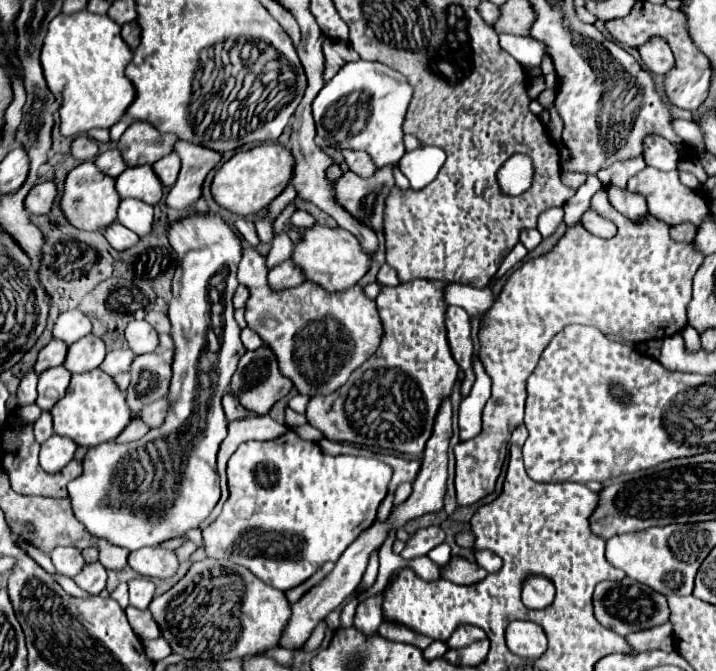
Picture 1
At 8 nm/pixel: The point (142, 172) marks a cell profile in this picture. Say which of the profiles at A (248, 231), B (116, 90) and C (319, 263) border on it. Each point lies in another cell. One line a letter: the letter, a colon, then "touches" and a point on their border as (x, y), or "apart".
A: apart
B: apart
C: apart

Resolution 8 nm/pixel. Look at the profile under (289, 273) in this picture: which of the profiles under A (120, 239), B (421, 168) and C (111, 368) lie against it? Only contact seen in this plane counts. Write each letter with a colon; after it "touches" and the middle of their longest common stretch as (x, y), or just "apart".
A: apart
B: apart
C: apart

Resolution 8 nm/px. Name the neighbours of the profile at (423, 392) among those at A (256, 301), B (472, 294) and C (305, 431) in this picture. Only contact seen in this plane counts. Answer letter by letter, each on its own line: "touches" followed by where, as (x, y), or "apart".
A: touches (364, 361)
B: touches (442, 295)
C: touches (316, 428)

